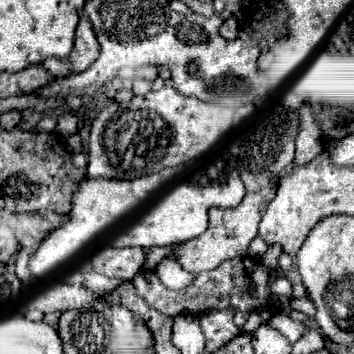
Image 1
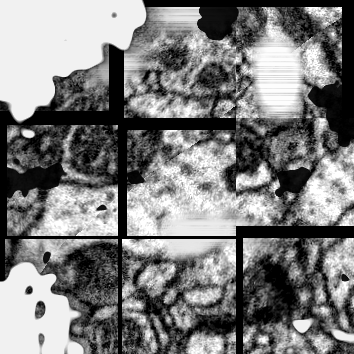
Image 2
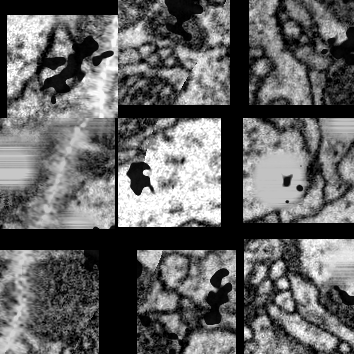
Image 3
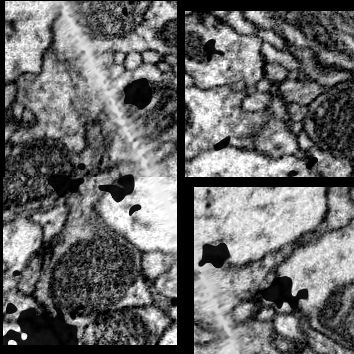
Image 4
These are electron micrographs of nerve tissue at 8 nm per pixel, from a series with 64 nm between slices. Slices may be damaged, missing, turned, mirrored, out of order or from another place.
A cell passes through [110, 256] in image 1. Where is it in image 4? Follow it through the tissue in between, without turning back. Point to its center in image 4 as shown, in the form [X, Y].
[155, 264]

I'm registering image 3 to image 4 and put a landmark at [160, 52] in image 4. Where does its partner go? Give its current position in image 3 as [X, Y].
[158, 45]

